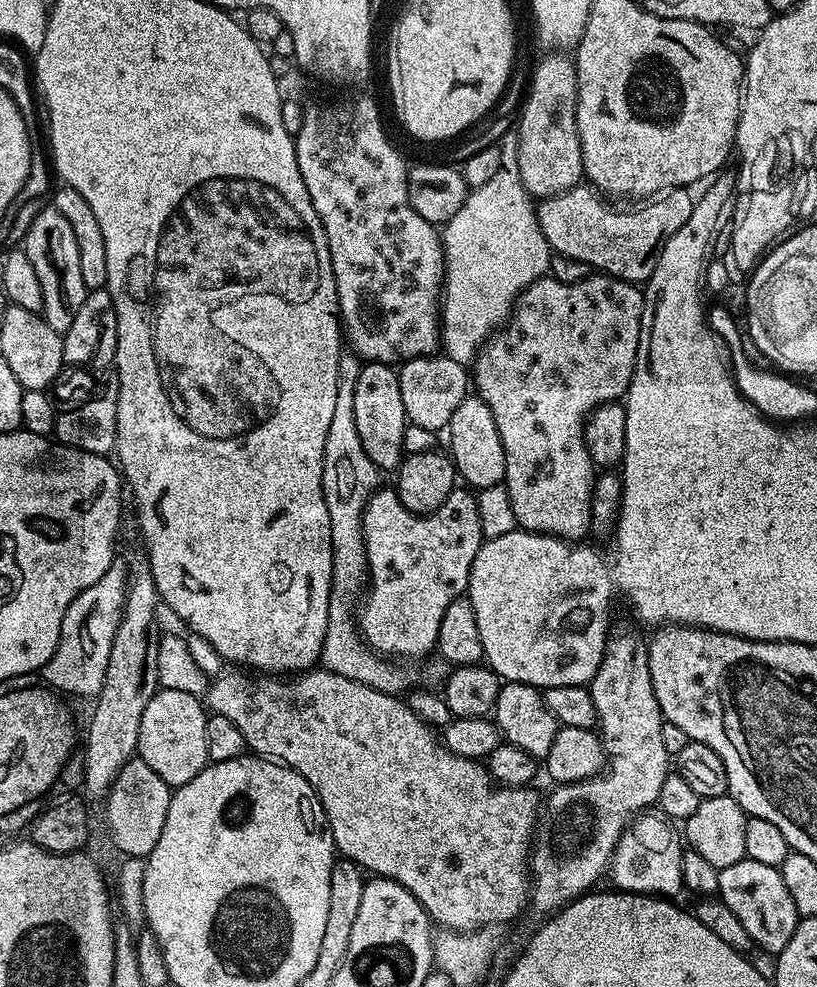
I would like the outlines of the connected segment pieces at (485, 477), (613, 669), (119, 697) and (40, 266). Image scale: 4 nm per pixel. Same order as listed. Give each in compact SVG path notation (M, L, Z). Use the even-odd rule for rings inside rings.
M480 395L465 396L458 410L454 410L450 418L446 429L447 436L446 448L452 461L456 463L457 477L469 489L479 490L495 484L503 484L506 454L502 450L502 438L498 438L498 426L494 423L494 414L490 414L490 406L486 406L486 402Z
M615 634L607 637L604 645L604 657L598 666L598 670L594 674L592 683L587 685L588 693L592 696L594 702L594 710L596 711L596 722L598 725L599 735L602 737L603 755L608 760L612 759L612 772L607 770L601 771L595 776L590 776L586 780L579 780L573 784L556 784L553 792L549 794L548 801L543 801L542 815L539 817L538 823L534 828L534 839L530 845L530 892L534 899L531 901L531 911L548 912L544 914L555 914L560 911L566 904L585 895L589 890L595 889L596 884L600 880L600 875L605 875L606 869L609 867L612 854L616 850L616 843L620 841L620 836L628 827L630 821L637 814L643 813L645 810L651 809L657 803L659 791L662 790L663 780L670 773L670 756L663 746L662 730L665 722L663 714L660 713L660 703L654 694L654 686L652 685L652 675L650 674L650 666L648 665L649 645L646 646L636 636L615 636Z
M137 550L129 560L126 560L126 567L128 569L128 592L124 595L124 609L120 615L118 622L118 630L114 634L114 642L110 650L110 658L106 666L106 674L104 675L104 685L100 687L98 695L95 697L96 709L92 712L92 721L88 724L88 741L84 744L84 788L88 791L87 799L103 801L108 795L108 789L111 788L112 783L116 781L117 774L122 770L122 766L128 763L137 755L136 743L138 742L138 722L142 722L142 710L146 710L146 702L150 702L150 698L156 691L160 682L160 646L161 641L156 640L156 603L161 603L162 597L156 590L156 583L152 577L152 571L148 565L148 557L143 551Z
M55 206L37 211L35 220L23 236L22 251L30 258L34 274L38 274L38 283L42 285L44 321L55 332L63 334L70 330L74 314L82 310L84 299L90 291L82 282L82 270L78 267L78 242L74 242L74 230L70 230L70 222L62 218Z

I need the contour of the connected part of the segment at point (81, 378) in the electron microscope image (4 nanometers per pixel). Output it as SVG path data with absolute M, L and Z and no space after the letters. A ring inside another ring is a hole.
M76 366L61 372L54 385L55 439L83 452L108 456L116 446L119 389L120 383L112 370L104 370L97 374L95 371Z

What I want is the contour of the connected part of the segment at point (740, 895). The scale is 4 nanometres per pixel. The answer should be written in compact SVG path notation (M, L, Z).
M747 858L734 862L734 866L720 869L718 874L719 899L724 901L730 910L746 926L746 934L750 934L753 945L758 949L765 948L771 954L778 954L790 942L798 923L795 898L788 892L785 873L774 866L762 866L762 862L754 862Z

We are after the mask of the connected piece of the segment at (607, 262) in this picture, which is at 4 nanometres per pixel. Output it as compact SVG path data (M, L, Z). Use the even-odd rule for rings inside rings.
M581 186L571 188L561 196L541 199L536 217L548 247L557 257L565 256L568 260L589 264L592 267L589 269L597 273L617 276L619 280L640 286L655 277L658 258L664 255L666 242L686 226L686 218L690 218L694 210L694 196L688 192L691 191L687 187L673 188L645 203L648 204L645 208L615 212L595 188Z

